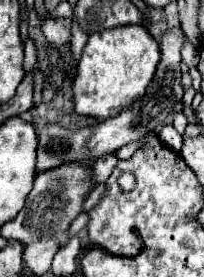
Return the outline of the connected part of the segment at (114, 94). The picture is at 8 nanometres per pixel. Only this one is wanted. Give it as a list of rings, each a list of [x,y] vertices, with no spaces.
[[[142,23],[104,29],[90,35],[74,77],[76,111],[96,119],[116,117],[122,109],[144,97],[146,87],[156,73],[160,55],[160,45]]]

